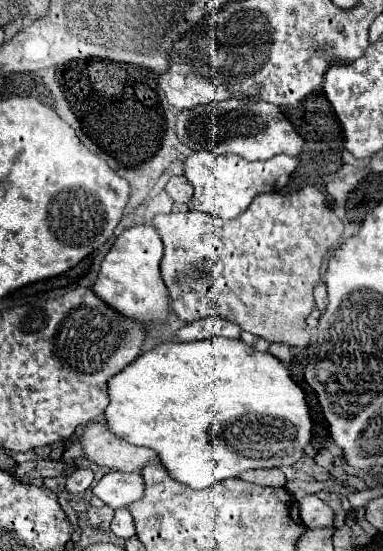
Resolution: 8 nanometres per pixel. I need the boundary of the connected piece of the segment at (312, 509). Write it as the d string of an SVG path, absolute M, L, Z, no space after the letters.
M306 495L298 501L298 505L308 529L334 529L334 511L318 495Z

